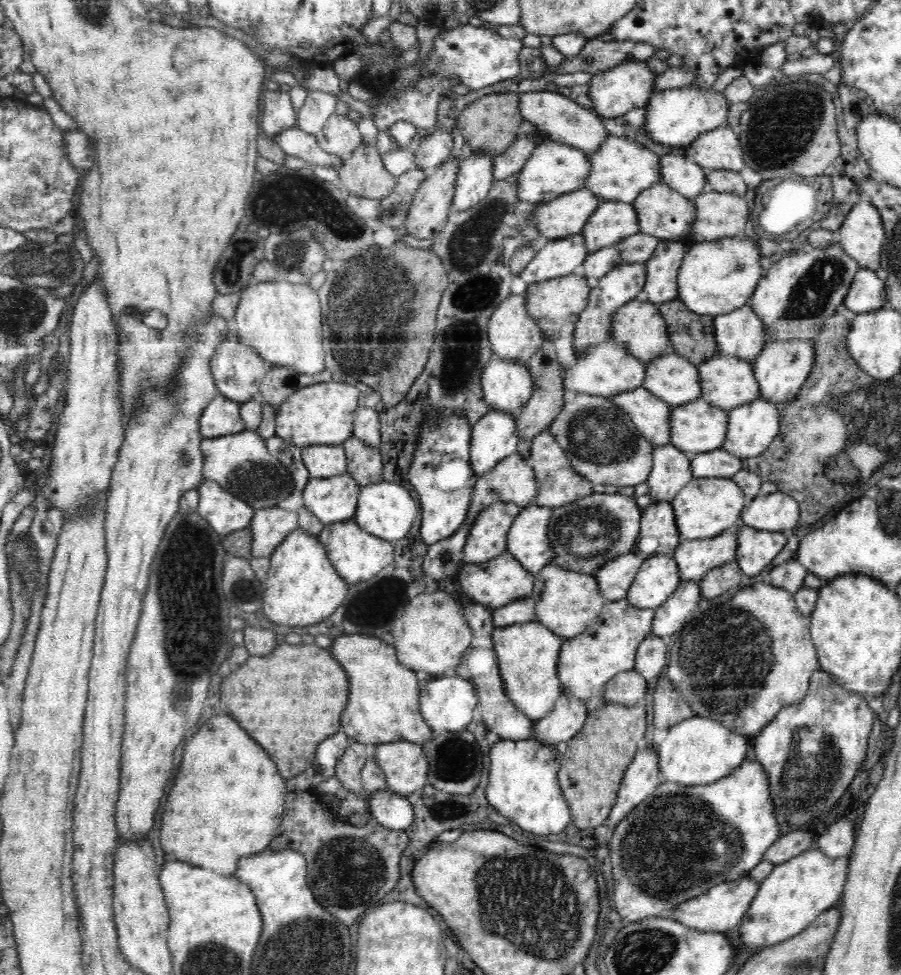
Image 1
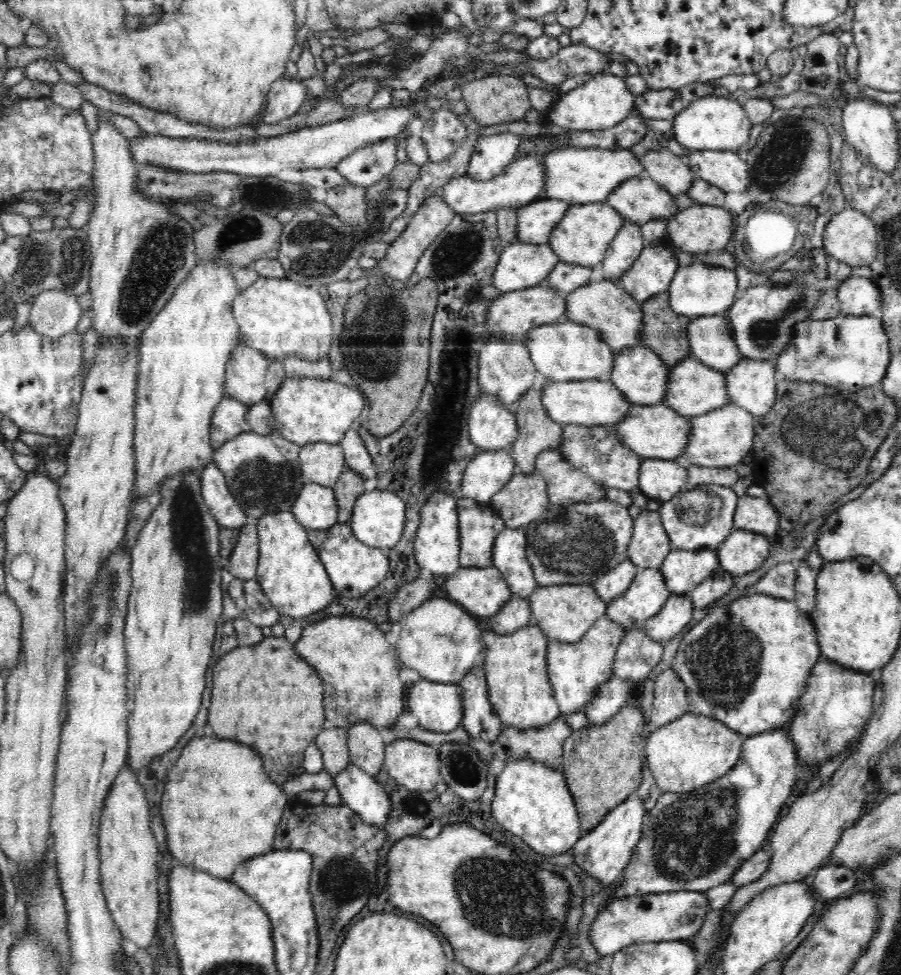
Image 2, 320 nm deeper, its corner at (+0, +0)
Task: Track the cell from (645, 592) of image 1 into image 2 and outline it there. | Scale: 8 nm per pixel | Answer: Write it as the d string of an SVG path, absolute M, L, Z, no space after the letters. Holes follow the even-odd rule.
M648 568L638 572L628 590L608 602L605 616L628 631L643 628L648 618L660 612L670 595L661 569Z

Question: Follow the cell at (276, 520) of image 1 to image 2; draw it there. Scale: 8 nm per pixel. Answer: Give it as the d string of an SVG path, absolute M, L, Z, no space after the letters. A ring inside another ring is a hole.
M250 517L240 528L236 546L229 556L227 565L233 578L241 578L246 581L257 575L257 564L259 563L258 523L258 519Z

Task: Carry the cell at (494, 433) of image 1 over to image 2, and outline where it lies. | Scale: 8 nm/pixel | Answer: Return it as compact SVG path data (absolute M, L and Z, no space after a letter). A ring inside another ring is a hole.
M510 450L479 451L466 466L461 495L478 504L487 504L500 493L517 468Z

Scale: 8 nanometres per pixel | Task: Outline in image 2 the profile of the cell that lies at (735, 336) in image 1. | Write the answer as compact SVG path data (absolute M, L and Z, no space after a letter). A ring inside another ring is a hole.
M725 312L691 318L687 335L690 358L704 363L712 370L728 372L743 359Z

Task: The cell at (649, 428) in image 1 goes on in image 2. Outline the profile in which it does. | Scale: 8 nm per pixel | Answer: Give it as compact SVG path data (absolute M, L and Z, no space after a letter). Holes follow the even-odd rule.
M608 378L584 381L548 381L542 386L542 405L556 423L565 425L608 425L615 427L627 415L630 400Z

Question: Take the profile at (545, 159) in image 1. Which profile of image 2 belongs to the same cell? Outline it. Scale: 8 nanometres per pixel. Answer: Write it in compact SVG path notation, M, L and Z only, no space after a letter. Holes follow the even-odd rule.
M534 155L519 156L507 168L487 181L476 180L466 174L448 179L442 186L440 195L446 206L455 214L474 214L497 211L503 208L517 209L532 201L543 198L545 191L544 164Z

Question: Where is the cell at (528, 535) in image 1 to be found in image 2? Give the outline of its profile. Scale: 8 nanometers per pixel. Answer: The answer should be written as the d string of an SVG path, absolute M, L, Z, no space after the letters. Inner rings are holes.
M505 528L495 538L493 566L504 577L512 594L527 598L538 588L533 568L527 561L527 534L523 528Z

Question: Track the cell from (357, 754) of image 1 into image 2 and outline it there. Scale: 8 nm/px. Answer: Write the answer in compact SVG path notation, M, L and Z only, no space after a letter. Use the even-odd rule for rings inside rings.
M342 727L324 728L314 738L315 745L323 754L324 771L332 776L343 771L351 762L347 734L347 729Z

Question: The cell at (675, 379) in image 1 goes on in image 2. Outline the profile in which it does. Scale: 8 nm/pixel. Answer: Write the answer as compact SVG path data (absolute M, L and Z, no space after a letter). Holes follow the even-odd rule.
M638 342L615 354L612 374L608 380L622 392L632 405L654 405L664 402L668 394L668 374L671 368L650 347Z

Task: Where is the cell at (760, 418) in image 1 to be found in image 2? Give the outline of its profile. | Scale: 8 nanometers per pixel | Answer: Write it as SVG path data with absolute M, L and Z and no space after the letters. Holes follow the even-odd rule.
M728 404L724 408L711 410L700 416L690 417L692 434L683 453L675 458L678 464L688 468L690 464L708 467L733 467L751 452L754 438L756 416L738 406Z

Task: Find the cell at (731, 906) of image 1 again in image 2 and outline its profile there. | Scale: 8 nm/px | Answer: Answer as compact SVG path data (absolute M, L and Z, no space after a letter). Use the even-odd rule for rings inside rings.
M679 890L617 898L593 919L590 944L600 956L611 956L632 944L690 940L701 929L708 912L708 898L703 892Z

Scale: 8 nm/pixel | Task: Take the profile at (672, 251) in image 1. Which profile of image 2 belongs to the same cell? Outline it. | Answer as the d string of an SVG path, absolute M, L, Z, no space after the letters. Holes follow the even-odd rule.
M661 242L646 245L640 251L635 263L618 278L617 282L632 298L643 303L649 298L655 297L656 294L666 292L679 267L679 262L671 251L671 247L668 247L668 244Z

